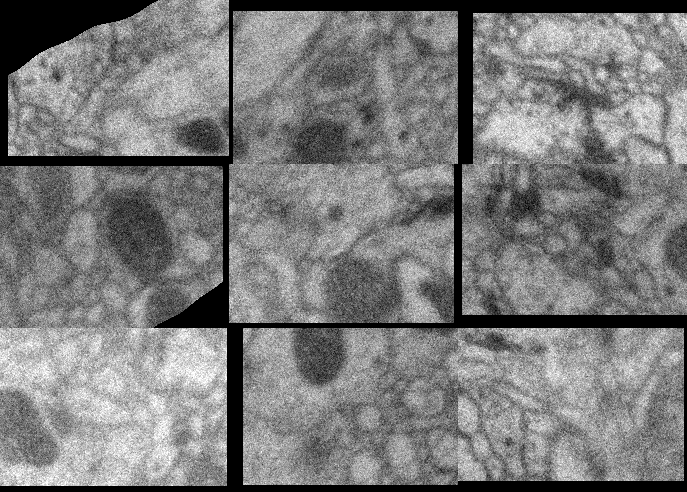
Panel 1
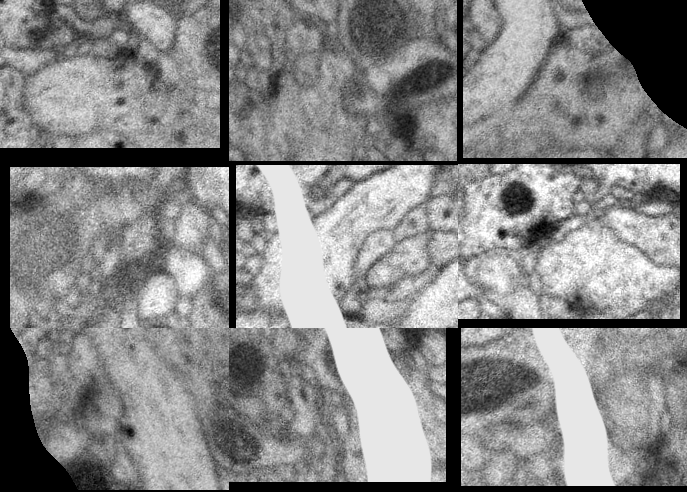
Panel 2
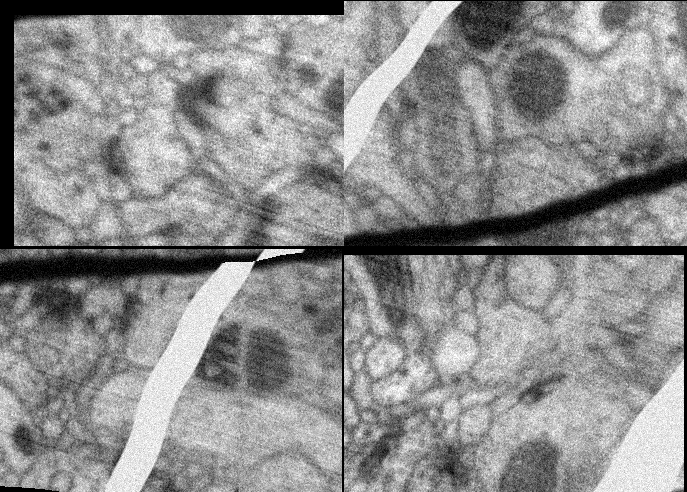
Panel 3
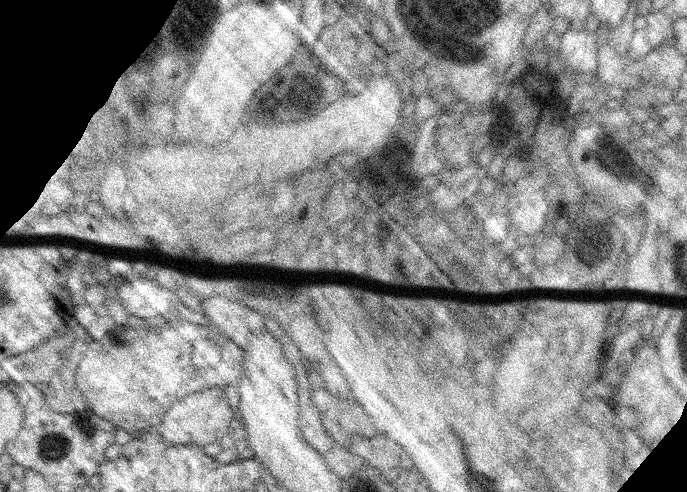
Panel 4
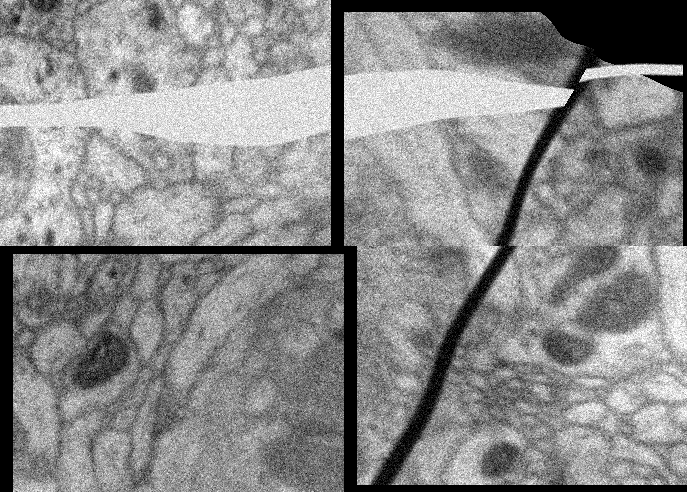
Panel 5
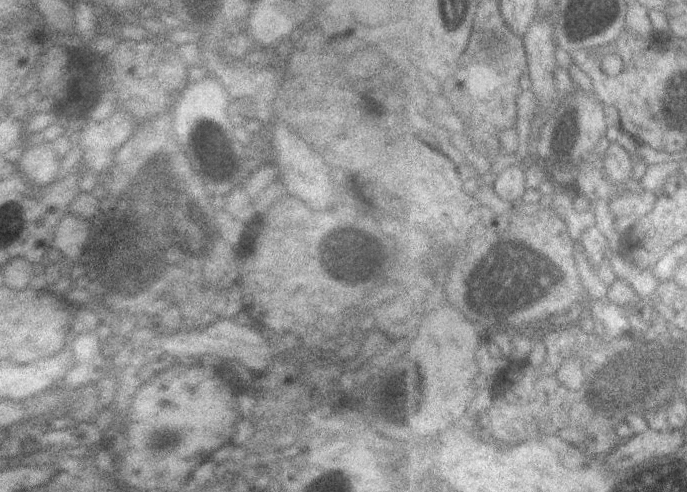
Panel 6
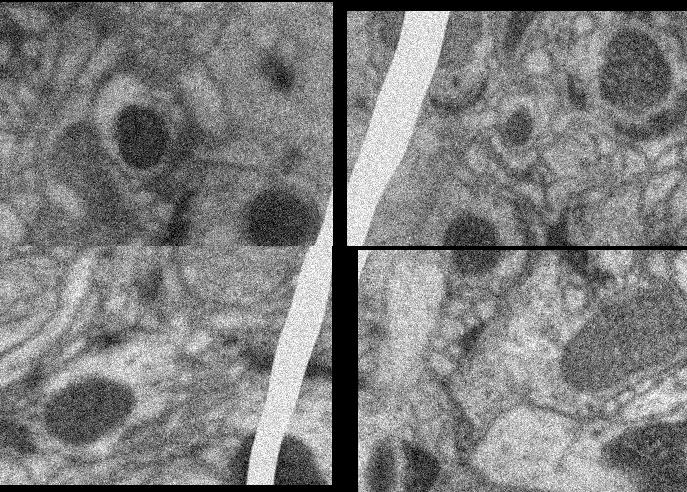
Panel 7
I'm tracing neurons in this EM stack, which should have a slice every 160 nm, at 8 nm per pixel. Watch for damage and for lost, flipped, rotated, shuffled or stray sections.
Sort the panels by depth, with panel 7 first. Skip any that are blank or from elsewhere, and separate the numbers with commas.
7, 6, 3, 1, 2, 4, 5

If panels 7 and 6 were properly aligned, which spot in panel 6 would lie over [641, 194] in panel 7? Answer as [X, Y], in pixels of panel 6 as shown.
[679, 225]

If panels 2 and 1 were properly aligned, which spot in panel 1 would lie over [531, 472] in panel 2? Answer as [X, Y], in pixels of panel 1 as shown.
[98, 372]

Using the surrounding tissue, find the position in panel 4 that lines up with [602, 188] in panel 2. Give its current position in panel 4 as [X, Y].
[133, 468]

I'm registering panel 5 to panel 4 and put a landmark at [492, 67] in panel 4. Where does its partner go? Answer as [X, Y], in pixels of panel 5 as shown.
[544, 354]

